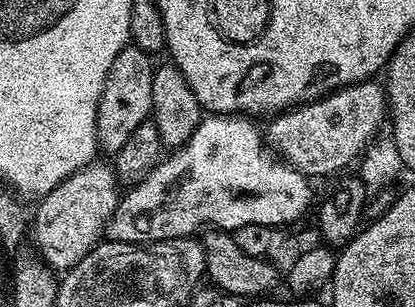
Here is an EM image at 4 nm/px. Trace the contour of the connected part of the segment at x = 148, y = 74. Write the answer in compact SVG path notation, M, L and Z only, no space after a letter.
M135 44L126 45L123 51L119 51L119 55L115 55L115 63L109 72L109 78L105 80L97 108L97 143L109 155L116 155L121 150L139 123L150 120L153 111L151 83L154 68L154 58Z

